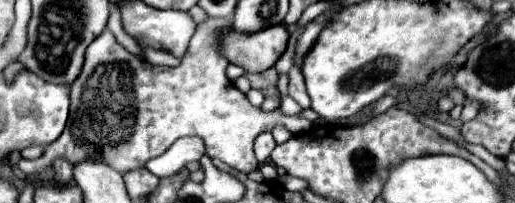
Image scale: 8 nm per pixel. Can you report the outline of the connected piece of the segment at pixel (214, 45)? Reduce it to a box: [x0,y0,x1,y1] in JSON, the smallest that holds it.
[18,16,312,176]

